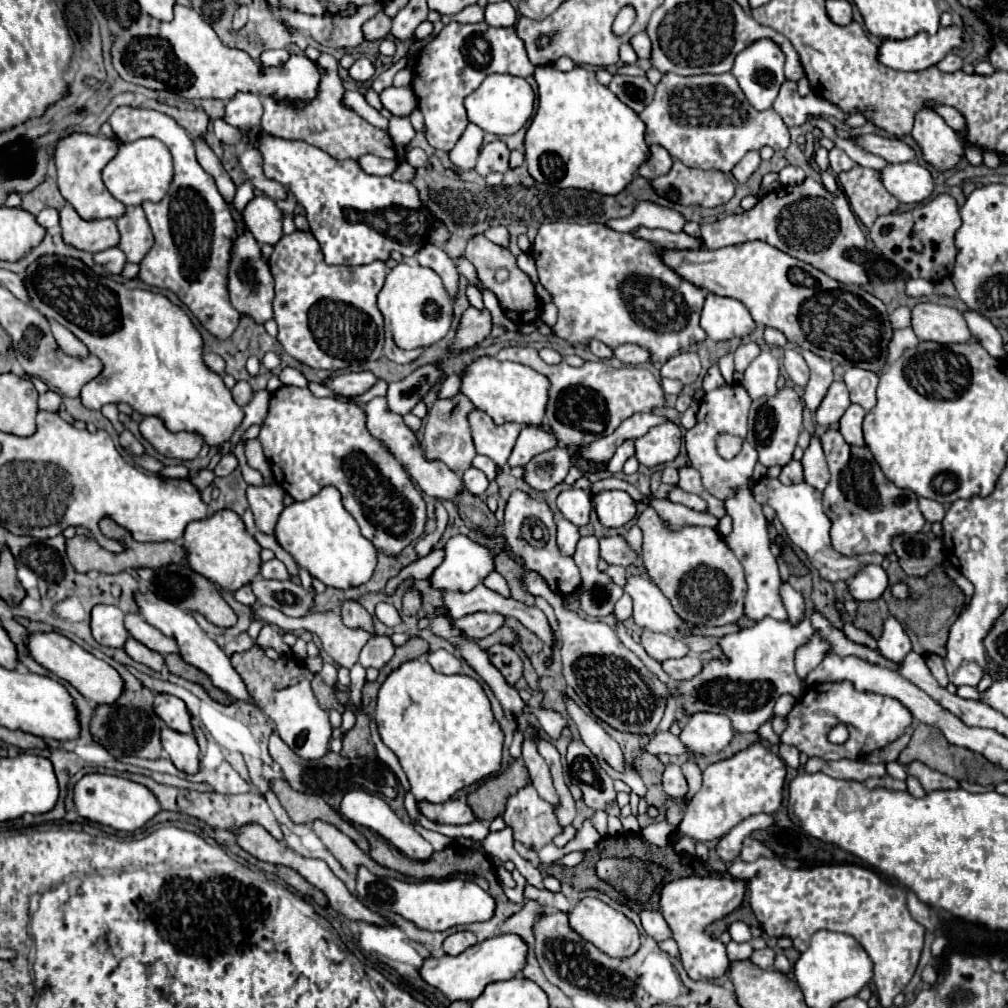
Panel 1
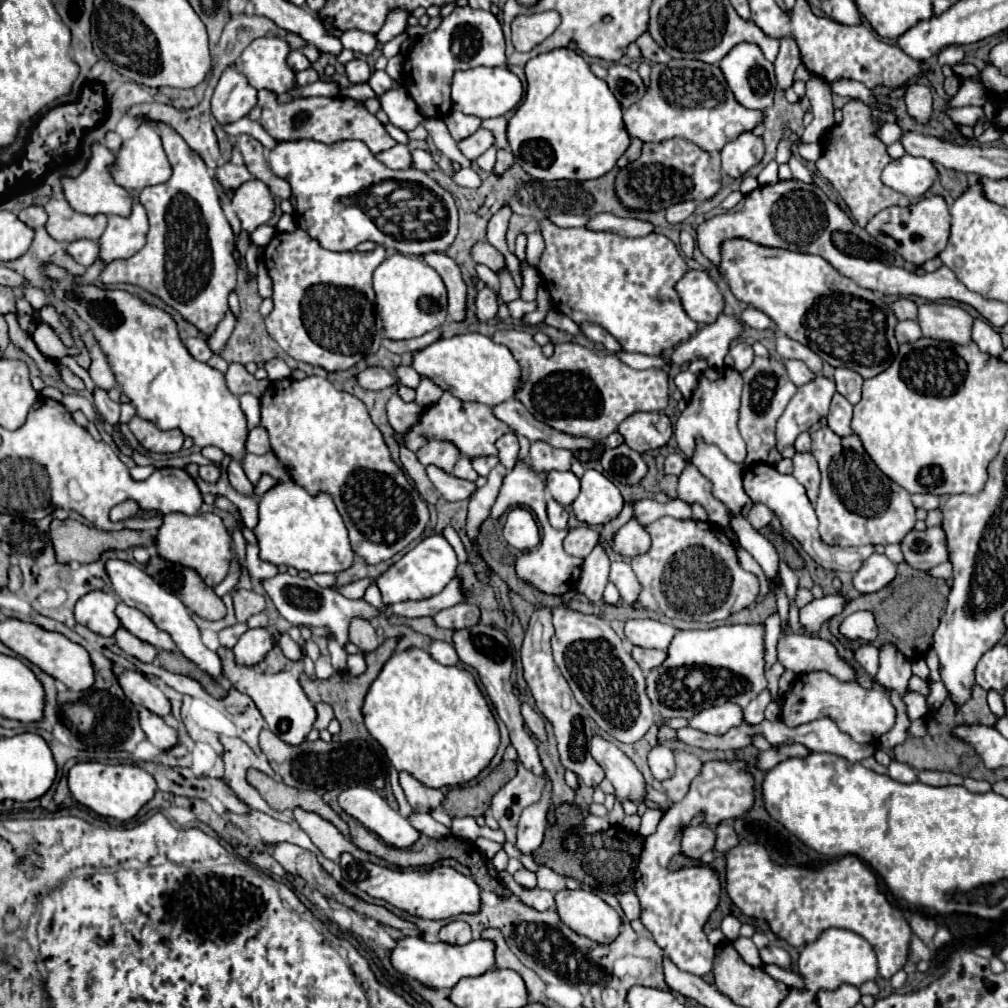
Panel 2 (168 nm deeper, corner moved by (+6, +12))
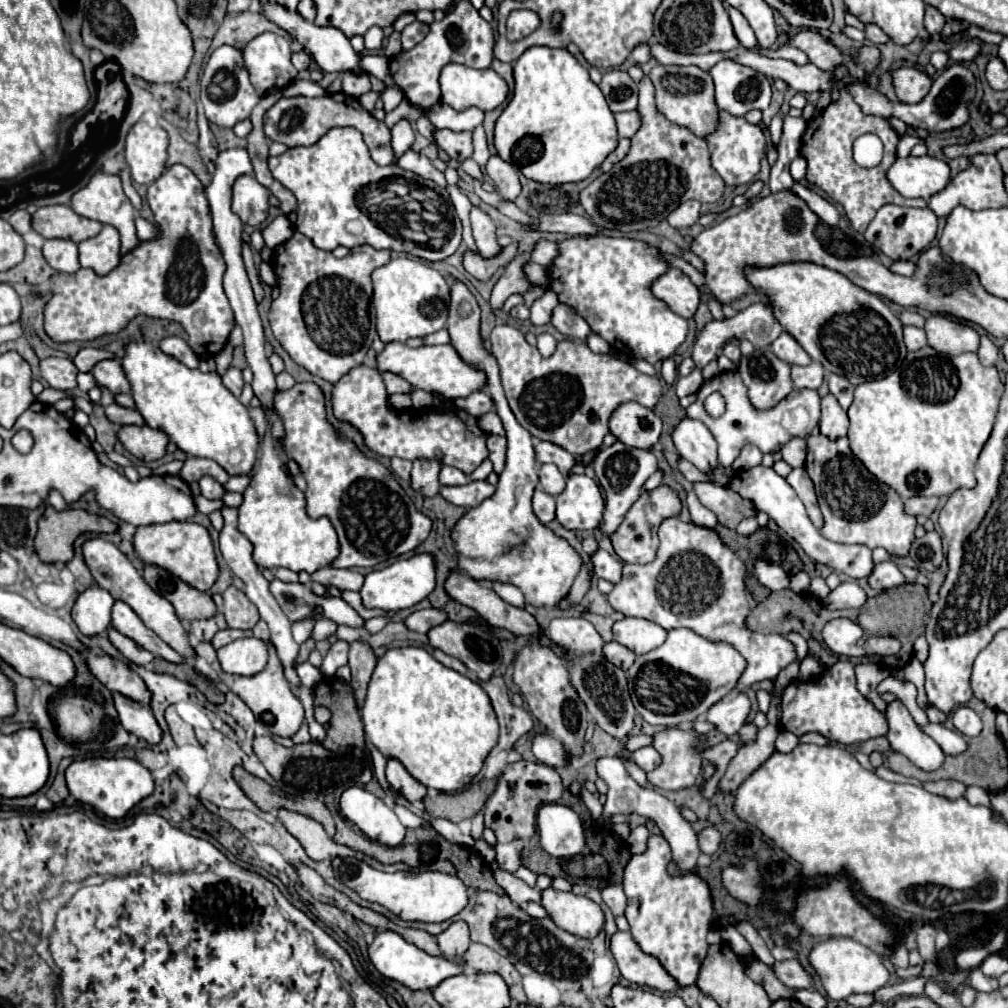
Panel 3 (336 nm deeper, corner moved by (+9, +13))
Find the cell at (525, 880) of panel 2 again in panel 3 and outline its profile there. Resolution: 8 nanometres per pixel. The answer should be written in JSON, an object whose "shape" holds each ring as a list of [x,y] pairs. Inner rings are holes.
{"shape":[[[501,869],[493,871],[495,881],[499,887],[503,887],[503,891],[507,893],[507,897],[515,903],[515,905],[523,905],[523,903],[531,903],[531,901],[541,901],[541,893],[533,887],[529,887],[527,883],[523,883],[521,879],[517,879],[511,873],[505,873]]]}

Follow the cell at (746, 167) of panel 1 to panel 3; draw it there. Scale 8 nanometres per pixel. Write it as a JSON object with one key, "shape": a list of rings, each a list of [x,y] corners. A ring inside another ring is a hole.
{"shape":[[[719,111],[719,125],[705,137],[705,141],[711,153],[711,165],[721,175],[725,185],[737,187],[751,183],[753,177],[759,173],[761,159],[765,155],[765,135],[757,125],[747,123],[745,117],[733,117],[725,111]]]}

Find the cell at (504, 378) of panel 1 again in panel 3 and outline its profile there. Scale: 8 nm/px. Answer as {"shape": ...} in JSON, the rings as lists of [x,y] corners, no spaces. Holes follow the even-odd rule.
{"shape":[[[393,341],[387,343],[385,349],[375,355],[375,367],[379,373],[391,371],[405,381],[409,381],[415,389],[423,389],[427,393],[437,393],[445,399],[467,397],[473,391],[479,391],[485,385],[485,375],[473,367],[469,367],[453,349],[453,345],[423,345],[423,347],[409,347],[405,343]]]}

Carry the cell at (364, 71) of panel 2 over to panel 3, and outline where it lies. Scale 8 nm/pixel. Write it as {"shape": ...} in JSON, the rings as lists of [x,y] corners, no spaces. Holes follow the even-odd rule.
{"shape":[[[343,73],[343,93],[351,97],[361,97],[363,93],[371,91],[371,83],[367,75],[353,75],[353,73]]]}

